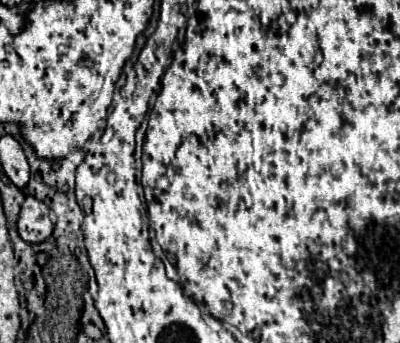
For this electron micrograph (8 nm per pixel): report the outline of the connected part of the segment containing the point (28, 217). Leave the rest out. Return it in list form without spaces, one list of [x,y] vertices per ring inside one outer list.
[[[42,207],[38,213],[22,213],[18,215],[16,227],[18,227],[18,235],[26,241],[26,243],[42,243],[46,241],[52,231],[54,231],[54,223],[48,219],[50,209]]]

